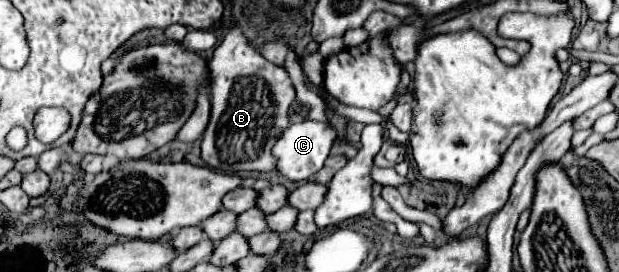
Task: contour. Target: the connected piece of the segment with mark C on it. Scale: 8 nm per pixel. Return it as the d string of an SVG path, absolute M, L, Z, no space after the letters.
M305 119L301 123L289 125L289 129L285 129L283 137L279 137L279 141L273 149L273 155L277 157L277 171L291 181L309 179L311 175L315 175L323 167L325 159L331 153L331 147L333 147L335 139L337 139L337 129L329 121Z

